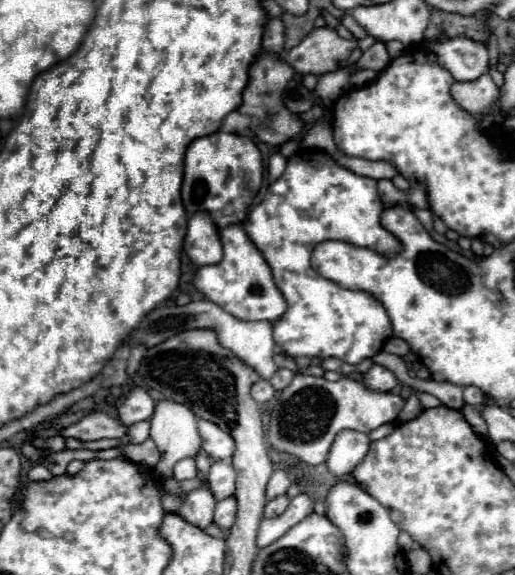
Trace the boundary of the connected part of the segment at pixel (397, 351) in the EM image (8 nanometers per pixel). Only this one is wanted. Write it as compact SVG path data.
M391 337L391 339L387 339L387 343L385 343L383 351L387 351L387 353L393 353L393 355L399 355L399 357L403 357L403 355L407 355L407 353L409 353L409 345L407 345L403 339Z

